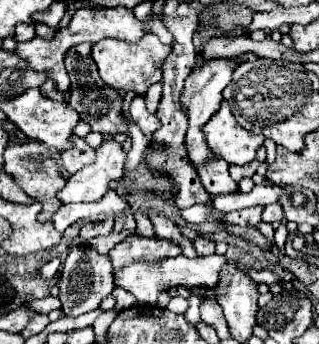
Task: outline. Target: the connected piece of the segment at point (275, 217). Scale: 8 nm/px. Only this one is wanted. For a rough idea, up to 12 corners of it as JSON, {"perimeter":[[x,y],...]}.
{"perimeter":[[278,203],[264,207],[262,221],[280,223],[284,219]]}

